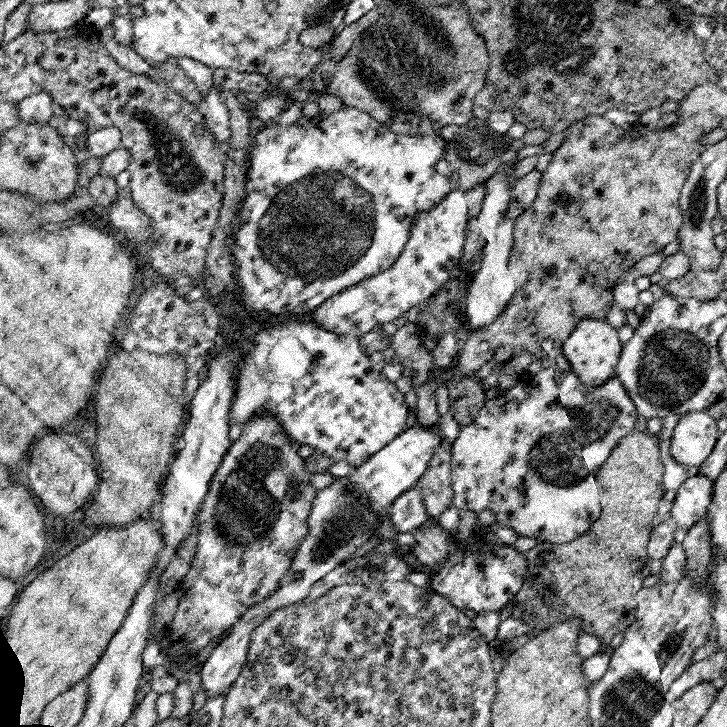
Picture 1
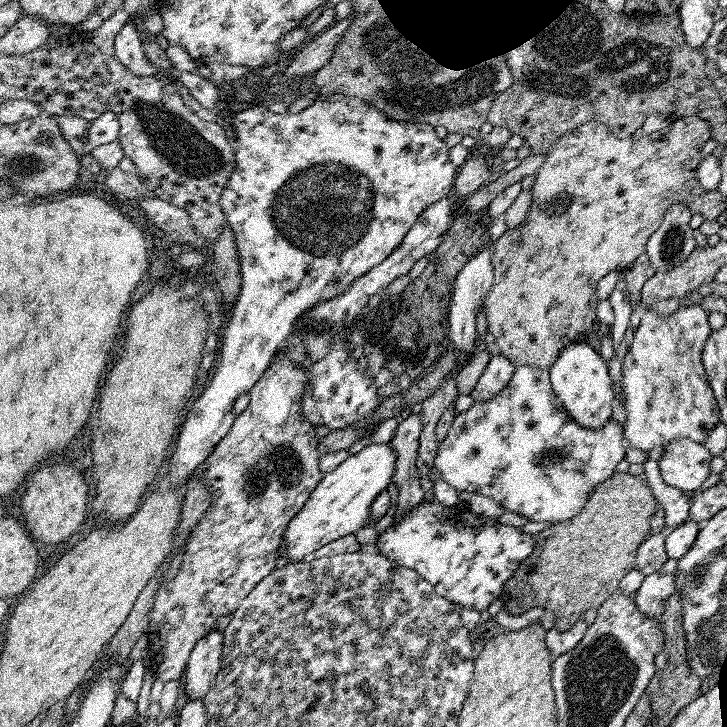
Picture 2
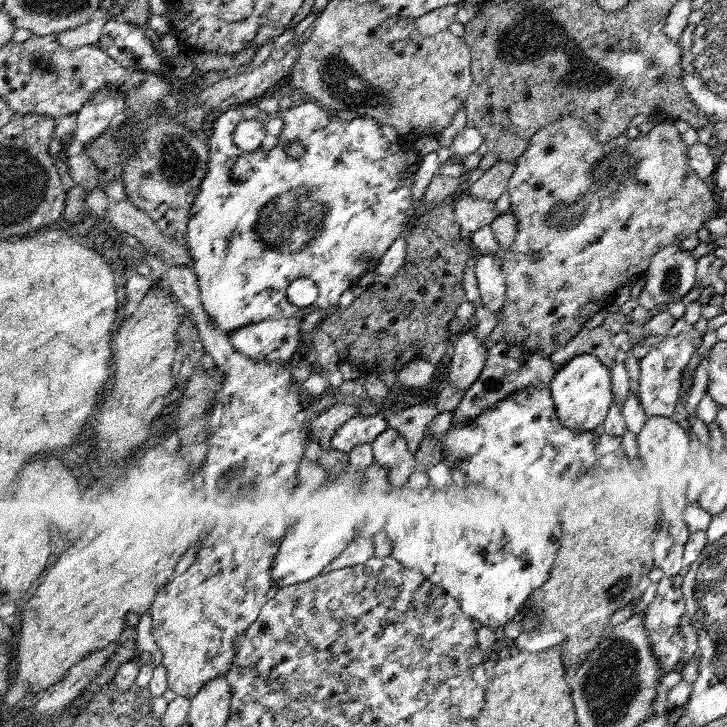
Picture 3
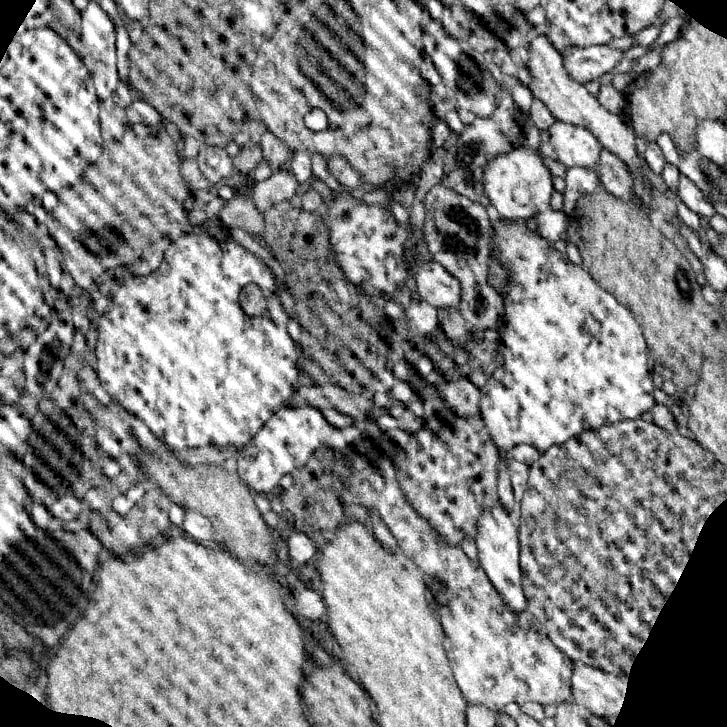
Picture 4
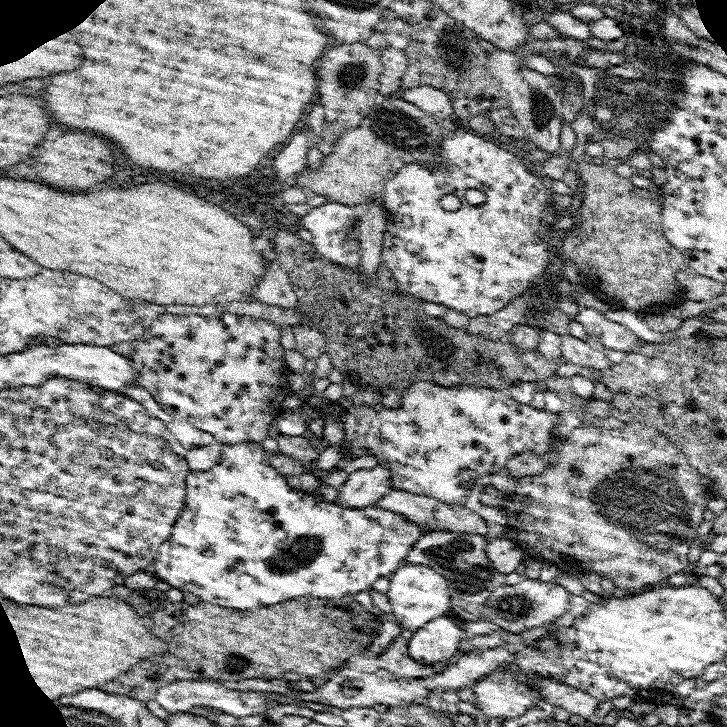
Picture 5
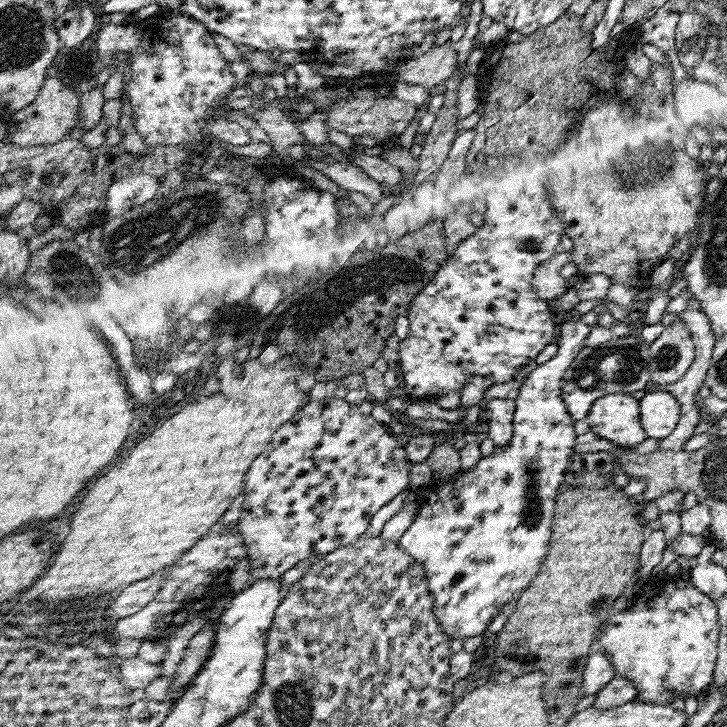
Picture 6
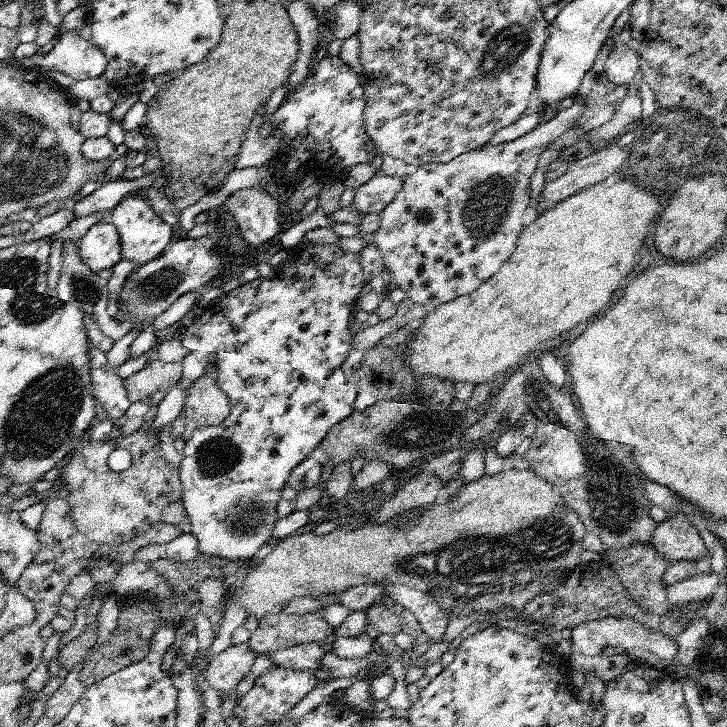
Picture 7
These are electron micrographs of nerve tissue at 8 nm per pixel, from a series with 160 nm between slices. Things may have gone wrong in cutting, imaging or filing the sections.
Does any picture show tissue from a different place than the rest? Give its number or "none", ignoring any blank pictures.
none

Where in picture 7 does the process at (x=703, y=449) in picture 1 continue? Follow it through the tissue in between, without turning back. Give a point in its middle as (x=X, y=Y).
(x=99, y=247)

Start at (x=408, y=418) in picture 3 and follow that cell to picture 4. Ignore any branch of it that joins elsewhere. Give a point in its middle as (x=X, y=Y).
(x=462, y=398)

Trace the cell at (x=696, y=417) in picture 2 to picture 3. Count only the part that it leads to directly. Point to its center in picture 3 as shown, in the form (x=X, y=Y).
(x=660, y=392)

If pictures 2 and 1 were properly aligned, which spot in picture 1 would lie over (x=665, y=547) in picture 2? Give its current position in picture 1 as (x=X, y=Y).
(x=668, y=528)

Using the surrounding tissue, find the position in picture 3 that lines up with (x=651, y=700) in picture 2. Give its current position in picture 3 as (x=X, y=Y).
(x=682, y=713)

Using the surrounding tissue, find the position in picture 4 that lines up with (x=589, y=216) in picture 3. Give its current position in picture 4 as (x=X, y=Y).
(x=354, y=83)

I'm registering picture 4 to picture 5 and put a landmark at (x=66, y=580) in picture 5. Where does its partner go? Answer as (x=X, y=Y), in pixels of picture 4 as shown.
(x=707, y=495)

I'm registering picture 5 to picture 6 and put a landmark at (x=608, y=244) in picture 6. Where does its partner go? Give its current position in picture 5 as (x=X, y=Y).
(x=568, y=503)

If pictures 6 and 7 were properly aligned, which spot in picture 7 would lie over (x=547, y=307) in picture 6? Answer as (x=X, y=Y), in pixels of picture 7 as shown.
(x=212, y=387)

